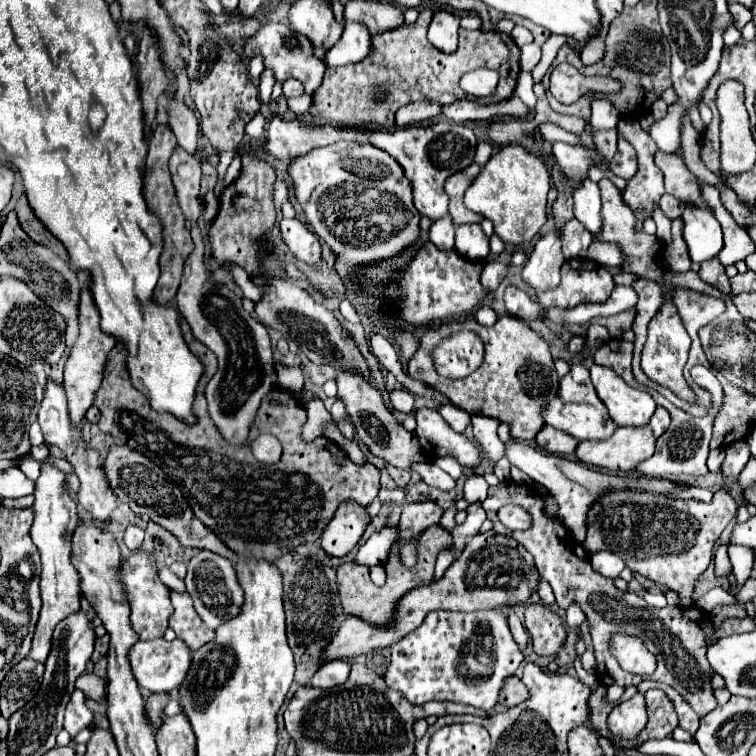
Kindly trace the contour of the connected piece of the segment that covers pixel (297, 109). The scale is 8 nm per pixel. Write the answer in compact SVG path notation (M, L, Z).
M302 94L302 96L298 96L298 98L292 98L292 100L288 100L288 108L290 108L294 114L304 116L304 114L308 114L310 108L312 108L312 96Z

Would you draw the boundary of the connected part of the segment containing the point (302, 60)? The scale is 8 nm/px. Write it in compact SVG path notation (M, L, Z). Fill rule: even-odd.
M278 22L264 24L250 40L246 40L246 46L242 46L242 58L250 60L254 56L264 58L264 68L274 72L276 82L282 84L282 80L296 78L304 84L308 94L312 94L320 86L320 80L326 70L326 66L318 58L312 56L312 44L304 36L300 36L292 28L288 28L286 24L278 24Z

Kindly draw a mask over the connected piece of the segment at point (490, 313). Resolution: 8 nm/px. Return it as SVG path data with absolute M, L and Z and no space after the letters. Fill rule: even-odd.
M482 306L482 308L478 308L474 316L476 316L476 322L478 322L480 326L492 326L492 324L498 320L496 312L494 312L492 308L488 308L488 306Z

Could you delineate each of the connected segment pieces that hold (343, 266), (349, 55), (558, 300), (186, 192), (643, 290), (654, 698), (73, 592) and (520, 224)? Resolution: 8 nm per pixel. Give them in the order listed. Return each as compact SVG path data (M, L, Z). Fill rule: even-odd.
M356 144L350 150L338 150L336 146L314 148L296 158L288 172L308 224L336 254L340 278L358 282L352 276L358 266L390 258L418 238L420 214L412 204L410 182L386 152L370 144Z
M346 22L340 40L326 52L326 66L344 66L362 60L370 52L370 34L358 22Z
M572 258L562 264L561 282L548 292L540 292L538 298L544 306L574 308L582 302L604 302L614 288L612 274L594 260Z
M180 146L170 156L170 174L172 184L176 188L176 200L180 204L180 210L184 212L184 218L188 222L196 222L202 214L200 206L200 162L196 156L190 156Z
M638 278L632 288L636 290L638 294L638 304L636 304L636 318L634 318L634 324L632 324L632 332L634 332L634 358L632 358L632 372L634 372L634 378L648 386L648 388L654 388L654 390L660 390L658 384L654 384L652 380L648 380L642 370L640 370L640 352L644 348L644 342L646 342L646 326L648 326L650 320L654 317L657 310L664 303L664 296L661 286L658 286L656 282L652 280L646 280L646 278Z
M648 690L644 694L644 698L646 698L646 706L648 706L648 724L634 740L622 742L622 744L630 744L630 748L634 748L634 744L640 744L640 742L646 742L646 740L670 738L674 728L678 726L674 706L670 704L670 700L664 692Z
M42 464L40 476L38 476L36 488L34 488L32 512L34 512L34 522L30 528L30 536L42 556L42 574L40 574L42 610L40 610L36 632L32 638L30 658L44 662L50 652L50 638L52 638L54 626L60 620L64 620L68 614L72 614L80 608L80 574L76 574L76 568L70 562L72 532L76 530L76 524L80 524L78 506L64 490L64 472L60 472L58 468L54 468L50 464Z
M508 144L500 146L500 150L490 156L478 178L466 190L464 204L472 212L492 220L494 234L498 234L506 244L524 244L530 242L546 222L548 190L550 172L546 164L522 146Z

